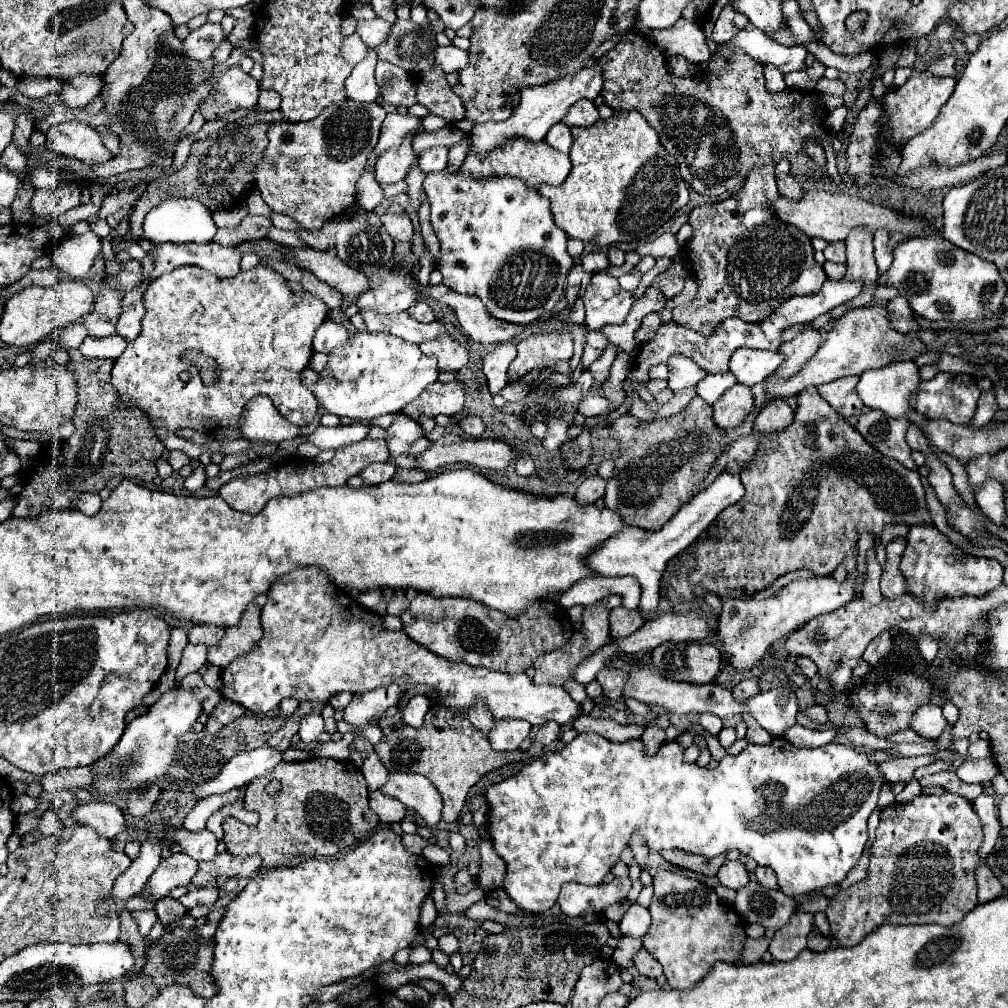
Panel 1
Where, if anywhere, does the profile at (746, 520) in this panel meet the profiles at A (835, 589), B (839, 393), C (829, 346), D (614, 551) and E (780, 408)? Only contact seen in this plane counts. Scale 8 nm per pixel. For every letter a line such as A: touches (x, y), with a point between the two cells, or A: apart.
A: touches (737, 597)
B: touches (830, 405)
C: touches (806, 390)
D: touches (716, 517)
E: touches (787, 427)

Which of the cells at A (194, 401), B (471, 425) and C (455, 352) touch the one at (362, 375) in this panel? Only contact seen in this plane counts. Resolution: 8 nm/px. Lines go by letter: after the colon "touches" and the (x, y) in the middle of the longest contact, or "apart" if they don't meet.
A: touches (315, 399)
B: apart
C: touches (430, 355)

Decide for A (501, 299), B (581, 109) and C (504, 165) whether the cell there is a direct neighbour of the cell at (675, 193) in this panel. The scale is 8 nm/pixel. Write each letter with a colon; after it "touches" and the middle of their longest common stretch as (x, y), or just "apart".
A: touches (551, 213)
B: touches (585, 126)
C: touches (564, 180)

